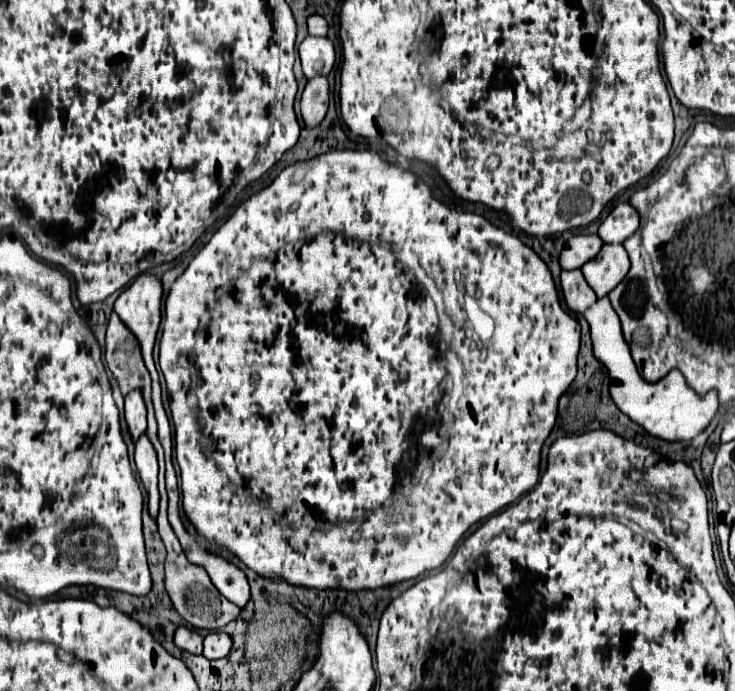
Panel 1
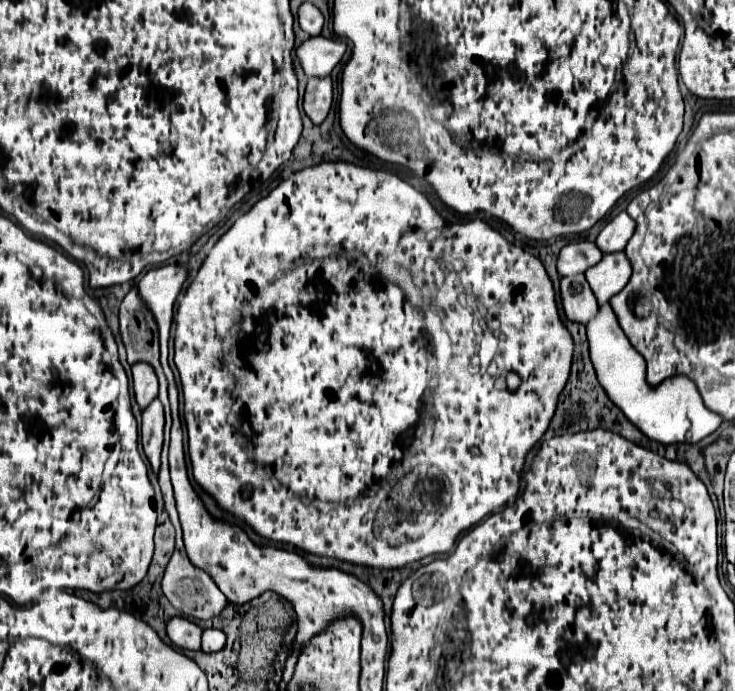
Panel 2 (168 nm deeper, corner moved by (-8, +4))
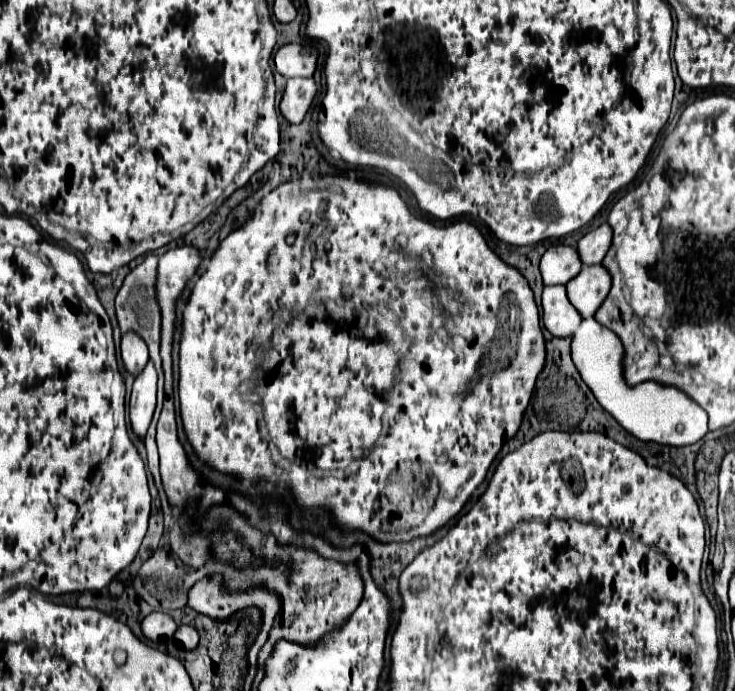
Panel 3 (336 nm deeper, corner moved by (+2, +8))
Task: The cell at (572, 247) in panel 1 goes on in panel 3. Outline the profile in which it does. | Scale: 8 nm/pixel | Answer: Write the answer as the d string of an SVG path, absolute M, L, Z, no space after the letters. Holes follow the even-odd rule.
M552 245L546 249L540 261L540 273L544 285L560 285L574 279L582 269L580 255L570 245Z

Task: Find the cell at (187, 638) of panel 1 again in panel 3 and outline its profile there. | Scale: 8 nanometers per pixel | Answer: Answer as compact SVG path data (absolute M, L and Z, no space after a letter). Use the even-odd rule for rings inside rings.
M150 613L144 621L142 621L142 631L144 635L158 643L158 641L172 641L174 639L174 633L176 633L178 625L176 621L172 621L172 617L168 613Z

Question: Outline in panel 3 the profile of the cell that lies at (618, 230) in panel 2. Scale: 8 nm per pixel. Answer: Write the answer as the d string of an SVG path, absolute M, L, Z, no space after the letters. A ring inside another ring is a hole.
M602 223L598 229L586 233L578 241L578 253L584 265L594 265L600 263L610 249L612 243L612 227L608 223Z

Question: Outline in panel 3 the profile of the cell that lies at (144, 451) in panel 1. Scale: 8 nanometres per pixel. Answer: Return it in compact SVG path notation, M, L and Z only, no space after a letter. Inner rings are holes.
M150 361L146 369L136 377L130 397L130 425L140 441L146 437L146 431L154 415L154 407L156 407L156 369Z

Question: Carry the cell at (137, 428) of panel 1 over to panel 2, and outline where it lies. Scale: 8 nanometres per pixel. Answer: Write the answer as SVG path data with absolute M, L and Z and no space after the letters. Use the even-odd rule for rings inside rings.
M138 361L132 365L132 379L134 379L134 395L138 405L144 409L156 395L158 395L158 377L150 363Z

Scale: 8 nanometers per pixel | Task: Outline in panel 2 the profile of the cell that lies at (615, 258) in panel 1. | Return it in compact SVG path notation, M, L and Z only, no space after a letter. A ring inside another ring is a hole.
M608 253L598 265L590 267L590 271L586 271L584 275L598 305L602 307L610 301L610 297L614 297L616 293L620 293L620 289L626 287L630 273L632 267L630 261L626 261L624 253Z

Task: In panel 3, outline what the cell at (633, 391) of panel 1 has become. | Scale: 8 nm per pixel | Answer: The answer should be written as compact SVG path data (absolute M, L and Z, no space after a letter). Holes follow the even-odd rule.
M594 317L580 323L572 337L572 361L594 393L596 401L634 437L640 441L654 441L662 445L684 447L700 441L708 433L708 415L690 397L684 397L674 385L660 385L658 381L646 381L630 387L624 381L624 345L616 333L600 325Z

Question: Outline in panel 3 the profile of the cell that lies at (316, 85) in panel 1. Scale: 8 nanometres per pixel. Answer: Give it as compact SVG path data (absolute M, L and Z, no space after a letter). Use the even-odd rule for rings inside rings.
M288 79L284 97L280 101L280 111L290 123L302 123L304 115L308 113L314 97L316 97L316 83L314 79Z

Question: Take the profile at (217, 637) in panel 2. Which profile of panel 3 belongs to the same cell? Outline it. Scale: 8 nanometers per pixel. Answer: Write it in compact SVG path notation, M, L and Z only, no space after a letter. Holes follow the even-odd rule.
M180 625L178 631L176 631L176 635L174 635L174 639L176 639L186 651L192 651L192 649L198 647L198 641L200 641L198 637L200 637L198 631L192 629L192 627L188 627L188 625Z

